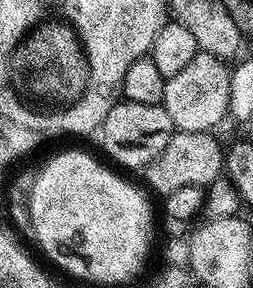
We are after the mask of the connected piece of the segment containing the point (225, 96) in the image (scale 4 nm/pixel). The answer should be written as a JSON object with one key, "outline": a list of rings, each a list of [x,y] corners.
{"outline":[[[200,51],[181,73],[167,80],[163,106],[172,118],[176,130],[183,132],[205,132],[215,129],[229,109],[230,68],[224,60]]]}

